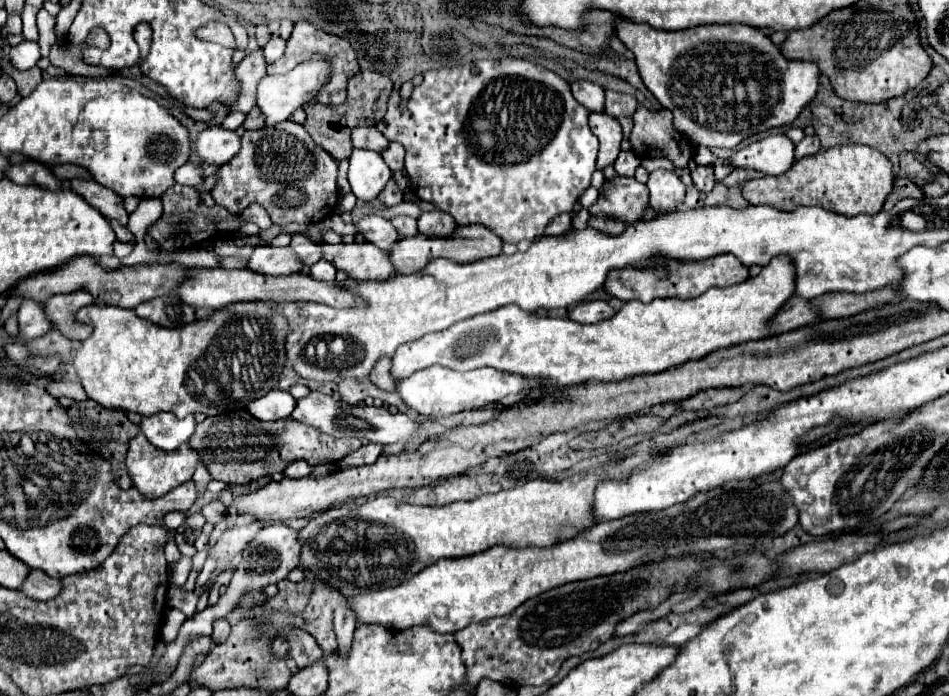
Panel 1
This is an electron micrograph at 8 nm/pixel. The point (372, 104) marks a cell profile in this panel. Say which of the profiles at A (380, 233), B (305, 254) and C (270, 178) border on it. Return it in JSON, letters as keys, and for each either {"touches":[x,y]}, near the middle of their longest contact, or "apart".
{"A":"apart","B":"apart","C":{"touches":[319,145]}}

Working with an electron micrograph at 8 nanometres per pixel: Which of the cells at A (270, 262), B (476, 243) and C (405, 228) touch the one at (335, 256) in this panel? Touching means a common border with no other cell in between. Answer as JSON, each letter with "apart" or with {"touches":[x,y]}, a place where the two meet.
{"A":"apart","B":{"touches":[391,262]},"C":"apart"}

